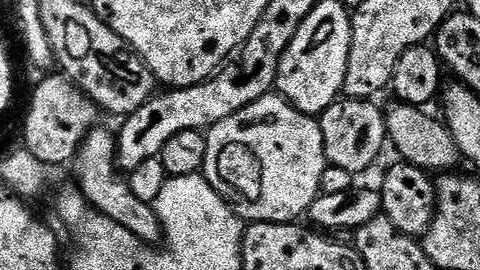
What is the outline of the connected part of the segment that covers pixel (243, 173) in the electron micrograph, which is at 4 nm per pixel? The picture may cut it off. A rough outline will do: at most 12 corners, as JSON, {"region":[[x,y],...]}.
{"region":[[279,94],[207,129],[202,174],[245,222],[299,221],[326,167]]}

